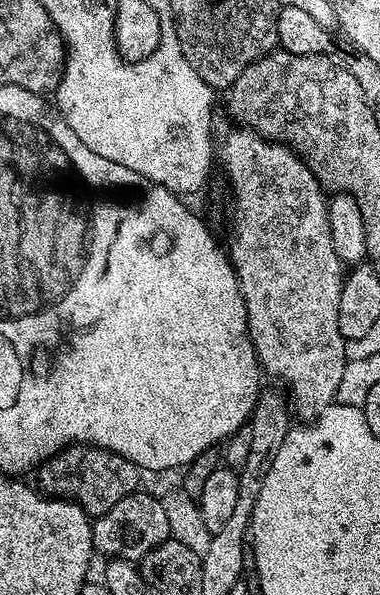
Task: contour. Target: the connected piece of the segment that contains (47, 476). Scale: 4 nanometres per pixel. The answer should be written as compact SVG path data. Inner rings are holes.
M75 444L54 454L48 461L37 467L38 482L36 486L48 498L61 498L71 502L91 516L108 512L124 500L124 496L139 489L138 481L144 477L143 471L132 460L120 456L111 450L89 444Z

